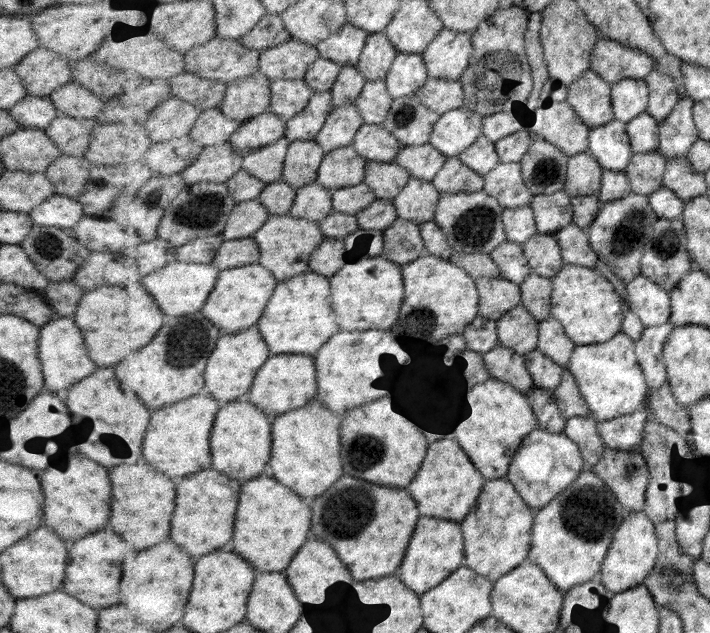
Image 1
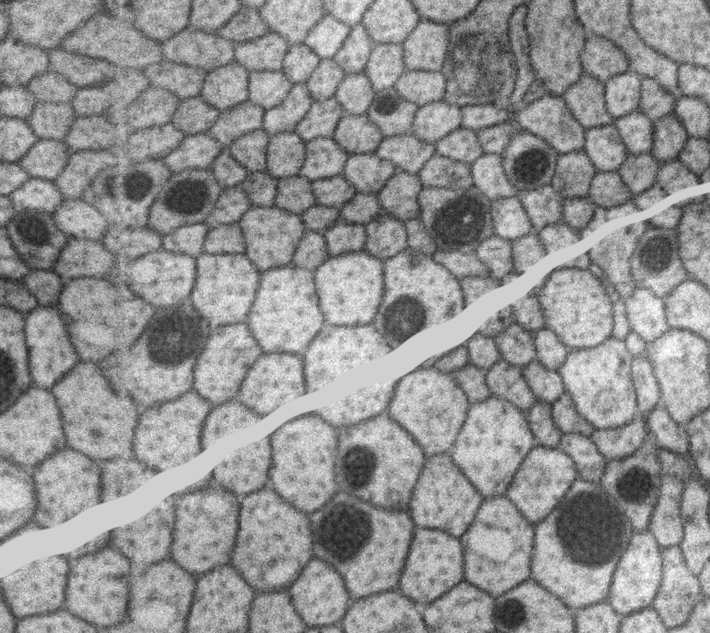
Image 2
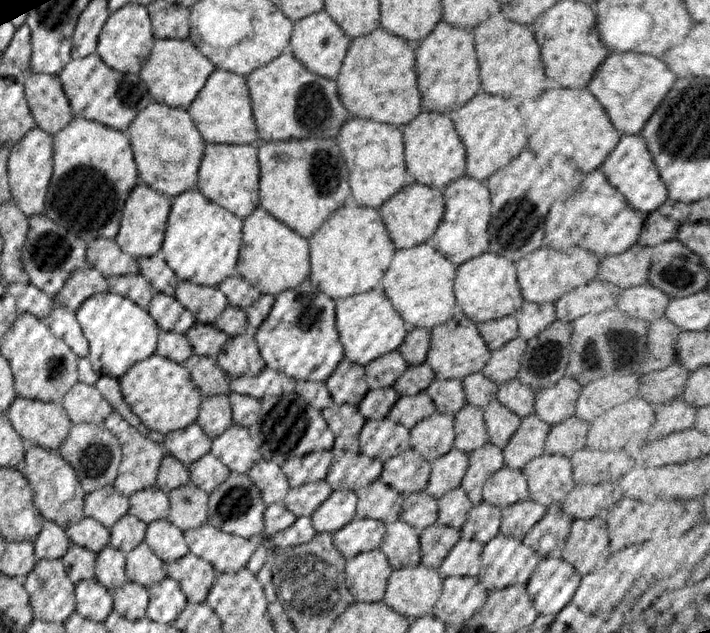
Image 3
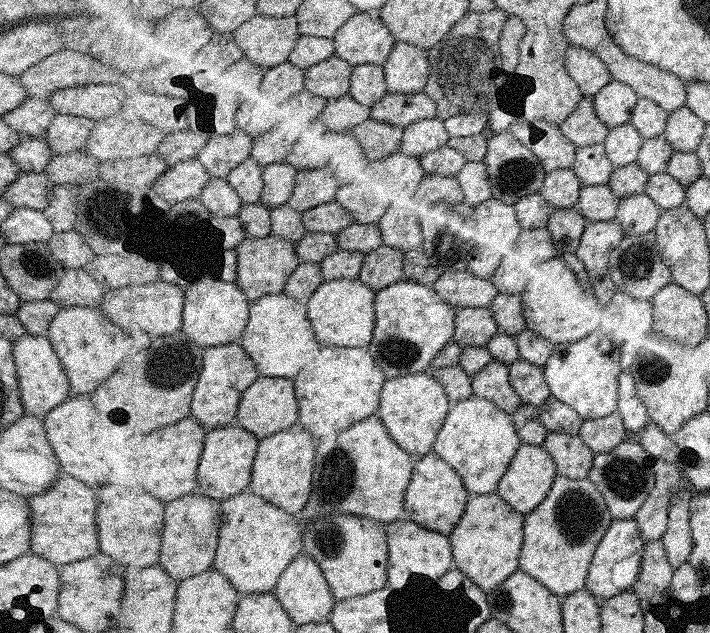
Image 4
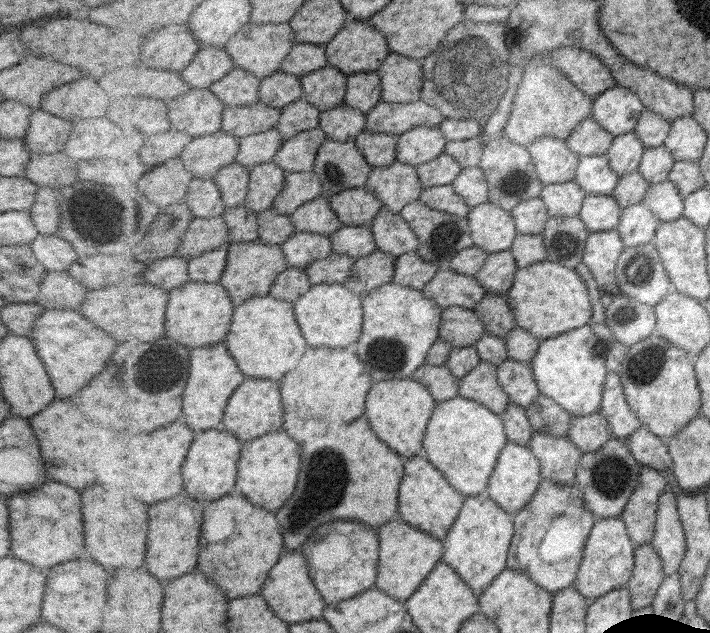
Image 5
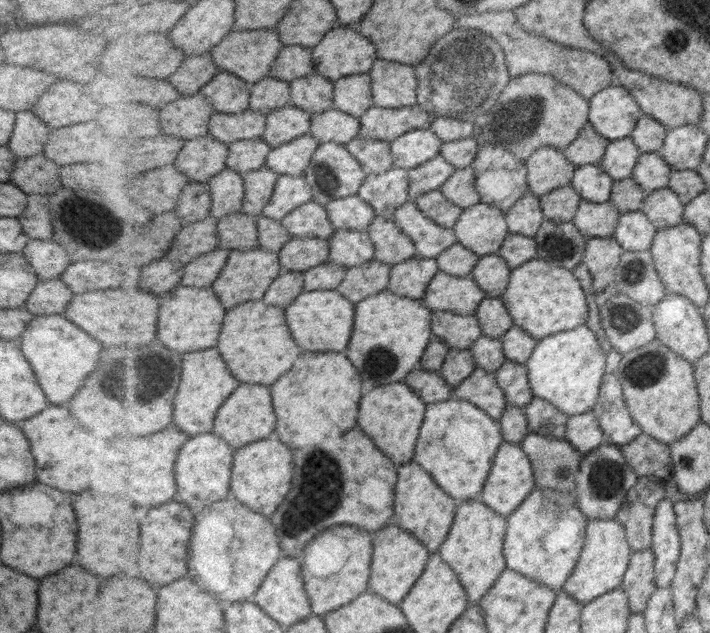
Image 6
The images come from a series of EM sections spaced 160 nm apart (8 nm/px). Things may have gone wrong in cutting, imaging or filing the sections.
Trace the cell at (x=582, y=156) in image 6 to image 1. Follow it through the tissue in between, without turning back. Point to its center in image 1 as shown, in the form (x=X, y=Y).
(x=592, y=97)

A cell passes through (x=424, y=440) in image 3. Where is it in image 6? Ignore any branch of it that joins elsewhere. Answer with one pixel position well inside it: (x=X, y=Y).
(x=292, y=192)

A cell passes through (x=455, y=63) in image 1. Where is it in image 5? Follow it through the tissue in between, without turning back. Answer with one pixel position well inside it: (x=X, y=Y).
(x=402, y=77)

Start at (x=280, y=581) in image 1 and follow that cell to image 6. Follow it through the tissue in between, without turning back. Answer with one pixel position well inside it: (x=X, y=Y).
(x=252, y=632)

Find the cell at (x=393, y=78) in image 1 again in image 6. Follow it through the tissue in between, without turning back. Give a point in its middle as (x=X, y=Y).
(x=354, y=95)

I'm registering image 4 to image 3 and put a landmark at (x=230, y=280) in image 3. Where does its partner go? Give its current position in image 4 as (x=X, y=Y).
(x=469, y=393)

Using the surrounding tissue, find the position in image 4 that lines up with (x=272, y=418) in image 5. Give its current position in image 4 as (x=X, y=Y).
(x=278, y=421)

